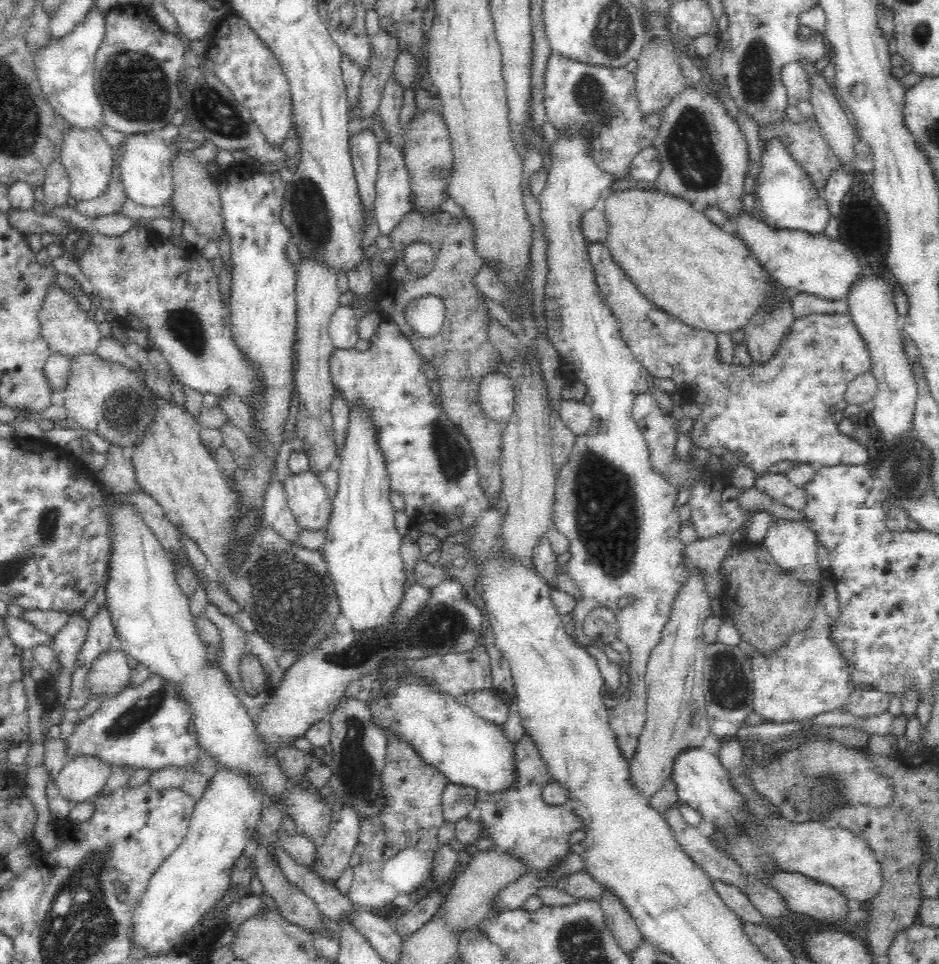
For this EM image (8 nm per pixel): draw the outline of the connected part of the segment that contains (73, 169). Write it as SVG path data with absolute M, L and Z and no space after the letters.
M68 125L63 130L59 159L69 175L69 195L76 200L92 200L100 196L112 179L112 147L100 133L98 126Z

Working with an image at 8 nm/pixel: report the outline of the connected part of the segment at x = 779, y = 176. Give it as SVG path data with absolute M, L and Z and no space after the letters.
M762 142L762 170L756 180L755 196L760 202L760 216L774 229L798 230L813 235L822 234L831 218L827 202L818 193L815 184L801 166L787 153L780 142Z

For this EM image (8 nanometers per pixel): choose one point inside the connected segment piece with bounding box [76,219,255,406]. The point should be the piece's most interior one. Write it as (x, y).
(158, 288)

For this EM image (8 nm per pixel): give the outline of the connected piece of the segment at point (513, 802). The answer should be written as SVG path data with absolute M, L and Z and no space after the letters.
M524 734L518 742L515 743L514 757L516 757L516 766L518 769L518 784L516 788L510 788L505 793L500 794L484 794L477 792L475 805L477 808L476 817L482 820L486 832L493 838L496 849L500 853L507 853L514 858L516 862L522 865L526 874L536 874L540 883L546 882L547 879L554 878L554 874L559 870L570 856L573 854L569 841L569 836L581 828L582 821L572 814L564 805L552 806L546 804L541 797L542 787L550 781L547 777L547 770L540 753L536 748L535 742Z

